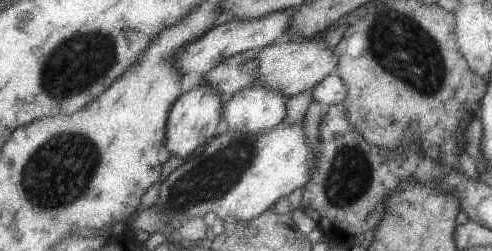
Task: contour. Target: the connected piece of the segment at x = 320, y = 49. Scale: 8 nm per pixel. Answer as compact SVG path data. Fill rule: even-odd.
M288 38L279 46L269 45L262 48L258 54L259 82L255 86L261 85L270 89L276 89L287 97L311 91L316 87L317 83L320 83L331 73L338 72L339 60L334 52L334 48L327 48L323 39L314 41L311 38L297 40Z

